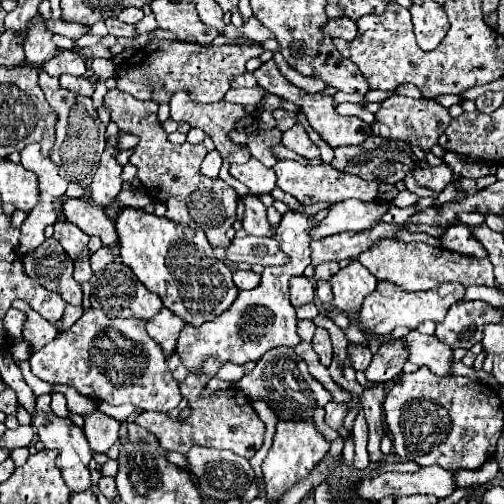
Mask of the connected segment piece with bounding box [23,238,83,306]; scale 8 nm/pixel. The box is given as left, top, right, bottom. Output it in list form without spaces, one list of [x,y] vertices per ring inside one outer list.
[[[47,238],[35,252],[23,256],[23,268],[43,288],[59,292],[67,304],[77,306],[83,302],[81,286],[73,280],[73,260],[55,238]]]

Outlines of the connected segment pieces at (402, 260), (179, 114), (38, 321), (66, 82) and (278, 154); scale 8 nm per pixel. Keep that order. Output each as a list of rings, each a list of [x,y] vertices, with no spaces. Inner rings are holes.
[[[381,240],[375,248],[361,252],[357,260],[377,278],[399,284],[405,290],[431,290],[443,282],[461,282],[463,286],[495,286],[493,266],[487,258],[471,258],[457,252],[449,252],[445,248],[433,248],[425,242],[397,242],[397,240]]]
[[[177,92],[175,96],[171,96],[169,100],[169,106],[171,106],[171,118],[173,120],[183,120],[183,122],[189,122],[193,128],[201,128],[213,142],[215,142],[215,148],[219,150],[219,154],[223,156],[225,162],[229,164],[243,164],[251,158],[249,150],[247,148],[241,148],[237,144],[231,142],[229,138],[229,132],[235,128],[235,122],[241,120],[247,112],[243,110],[241,104],[229,104],[229,102],[213,102],[213,104],[199,104],[197,100],[191,100],[187,96],[187,92]]]
[[[15,300],[12,307],[20,309],[27,315],[27,323],[23,327],[22,334],[33,352],[54,340],[59,332],[57,327],[35,312],[25,301]]]
[[[63,74],[61,78],[61,86],[75,92],[75,94],[81,94],[81,96],[91,96],[95,86],[89,78],[83,78],[83,76],[71,76],[71,74]]]
[[[283,144],[273,146],[271,152],[273,152],[273,156],[275,156],[277,160],[297,160],[297,162],[301,162],[301,164],[307,164],[307,158],[303,158],[303,156],[295,154],[295,152],[291,152],[289,148],[283,148]]]

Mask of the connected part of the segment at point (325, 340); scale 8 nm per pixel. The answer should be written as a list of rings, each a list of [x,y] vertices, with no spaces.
[[[317,328],[315,336],[313,336],[313,348],[315,348],[315,352],[319,354],[319,362],[321,362],[323,366],[329,366],[329,364],[331,364],[333,346],[331,346],[329,332],[327,332],[327,330],[323,330],[323,328]]]

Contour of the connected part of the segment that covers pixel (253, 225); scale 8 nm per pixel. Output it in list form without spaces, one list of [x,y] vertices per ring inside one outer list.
[[[245,196],[243,200],[245,200],[245,216],[243,216],[245,232],[253,236],[273,236],[275,230],[267,220],[267,212],[261,200],[257,196]]]

